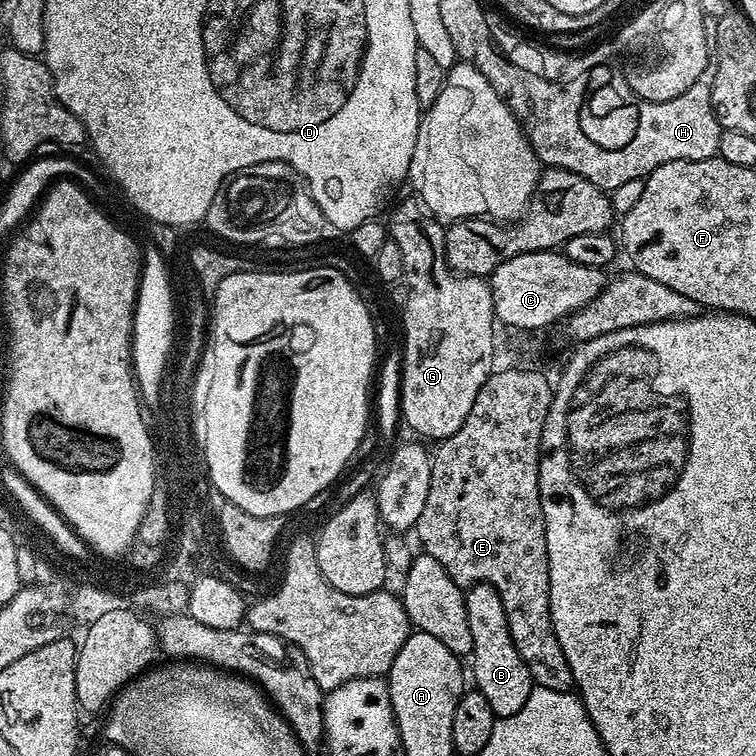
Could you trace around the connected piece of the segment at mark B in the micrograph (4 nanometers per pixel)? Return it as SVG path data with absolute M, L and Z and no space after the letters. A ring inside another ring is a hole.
M474 584L464 593L466 602L466 622L470 622L470 638L472 651L470 676L476 679L475 691L481 692L497 718L513 716L526 706L533 690L532 675L522 662L522 654L514 646L510 638L510 626L506 622L506 610L502 606L502 598L498 590L489 584Z

